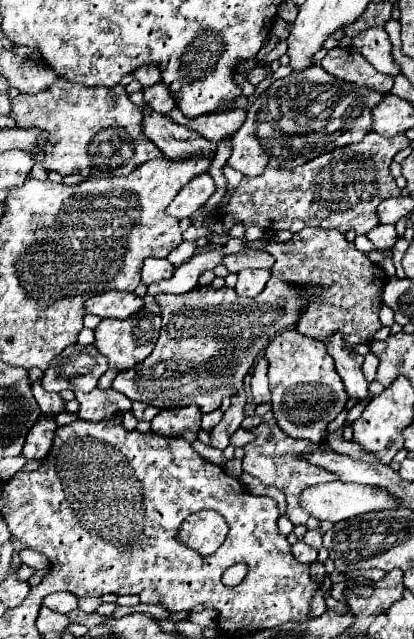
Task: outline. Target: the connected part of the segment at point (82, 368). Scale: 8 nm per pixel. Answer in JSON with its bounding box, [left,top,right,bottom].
[40,344,108,392]

